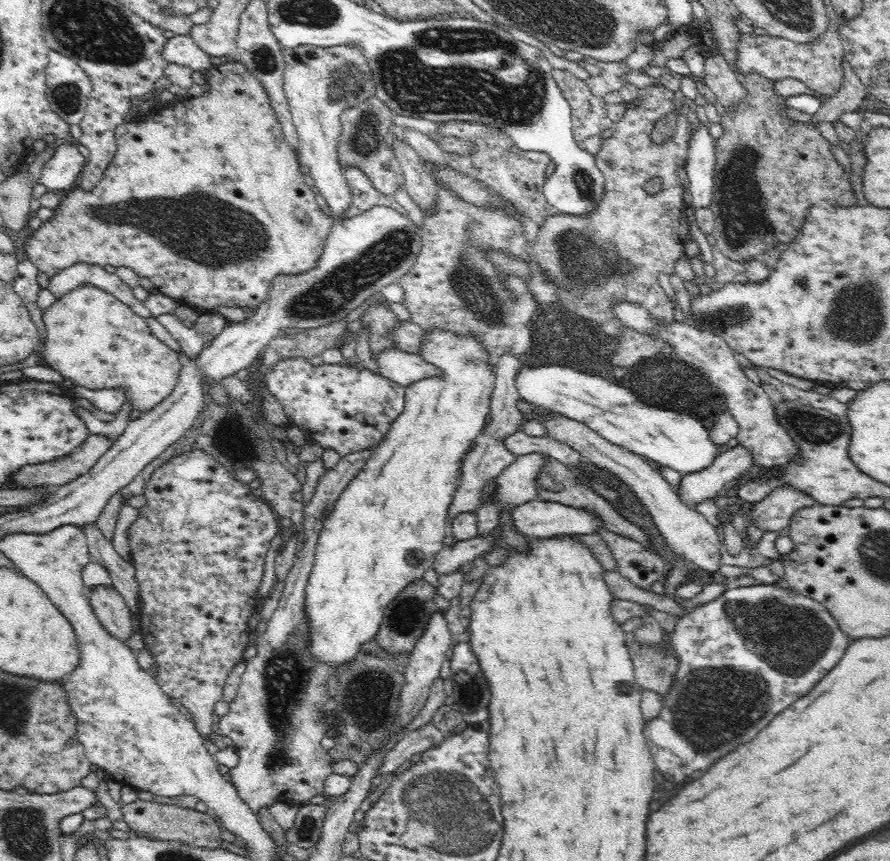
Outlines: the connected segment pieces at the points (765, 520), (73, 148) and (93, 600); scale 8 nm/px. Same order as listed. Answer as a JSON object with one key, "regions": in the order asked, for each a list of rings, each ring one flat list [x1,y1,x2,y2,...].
{"regions":[[[792,486,776,488,757,503,748,504,750,522,764,531,778,531,783,534,790,522,793,511,801,507,818,504,810,494,799,492]],[[62,144,54,150,54,154,44,160,40,170,40,182,48,191,74,190,75,180,85,165,85,152,76,144]],[[98,586,90,589,89,603,97,621,118,640,126,641,132,632,131,610,113,586]]]}

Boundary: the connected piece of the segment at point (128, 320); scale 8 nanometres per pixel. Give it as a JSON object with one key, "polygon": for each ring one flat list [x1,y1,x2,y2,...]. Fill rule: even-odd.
{"polygon":[[80,285,58,298,48,310,42,310,42,322,46,324,46,342,43,342,43,360,58,370,64,379,89,389,130,390,130,402,138,410,151,409,159,403,175,385,179,371,179,353,162,343,151,331,146,319,136,314,115,295,100,287]]}

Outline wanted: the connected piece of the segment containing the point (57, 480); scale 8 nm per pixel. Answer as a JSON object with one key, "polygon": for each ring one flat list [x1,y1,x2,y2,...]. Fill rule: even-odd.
{"polygon":[[91,434,78,446,72,454,58,458,48,464,28,464,18,469,14,474,14,487,58,487,70,484,78,475,89,473,98,458,102,458,114,441,104,436]]}

